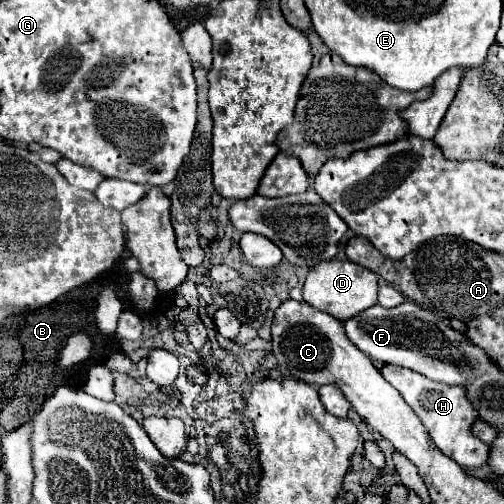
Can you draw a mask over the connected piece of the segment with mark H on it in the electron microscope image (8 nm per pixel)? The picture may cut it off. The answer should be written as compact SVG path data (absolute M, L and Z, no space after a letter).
M386 364L382 368L382 376L402 394L402 398L408 402L408 406L418 414L418 418L426 426L428 434L432 434L432 440L440 448L440 452L444 452L448 458L458 462L464 470L480 468L488 462L490 446L470 434L470 426L478 420L478 416L472 410L472 404L466 398L466 392L462 386L446 386L446 384L434 382L418 372L412 372L402 366L392 366L392 364Z

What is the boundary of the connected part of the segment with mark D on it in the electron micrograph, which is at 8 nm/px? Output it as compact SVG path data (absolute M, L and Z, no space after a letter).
M328 260L328 262L320 262L318 266L310 268L302 292L304 292L304 300L310 306L314 306L326 314L332 314L338 320L346 320L376 304L378 278L374 272L354 264L350 260Z

